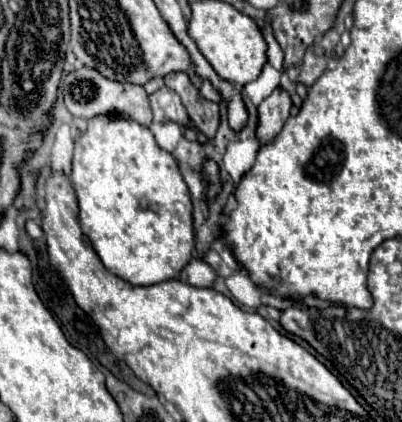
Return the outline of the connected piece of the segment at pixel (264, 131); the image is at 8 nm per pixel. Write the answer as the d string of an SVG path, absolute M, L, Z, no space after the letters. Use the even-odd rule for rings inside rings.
M274 89L272 95L268 95L260 105L258 105L258 115L260 115L260 125L258 125L258 139L260 143L268 143L272 141L284 121L290 117L290 109L292 109L292 99L288 95L286 89Z

